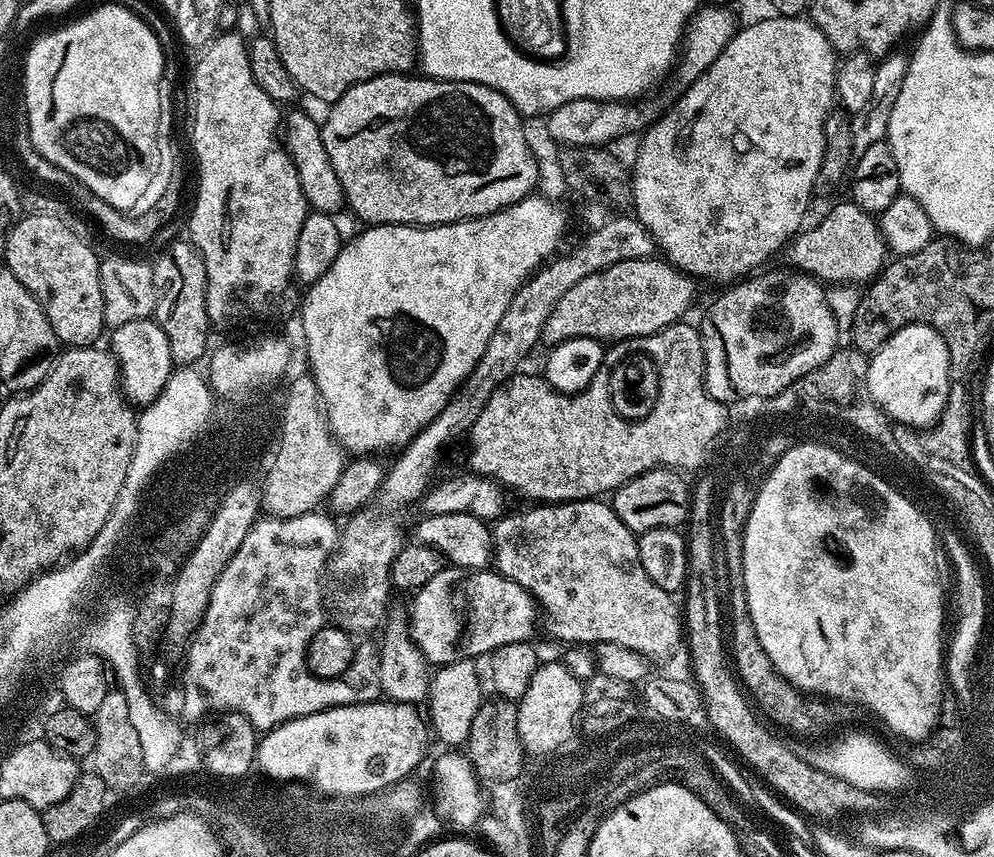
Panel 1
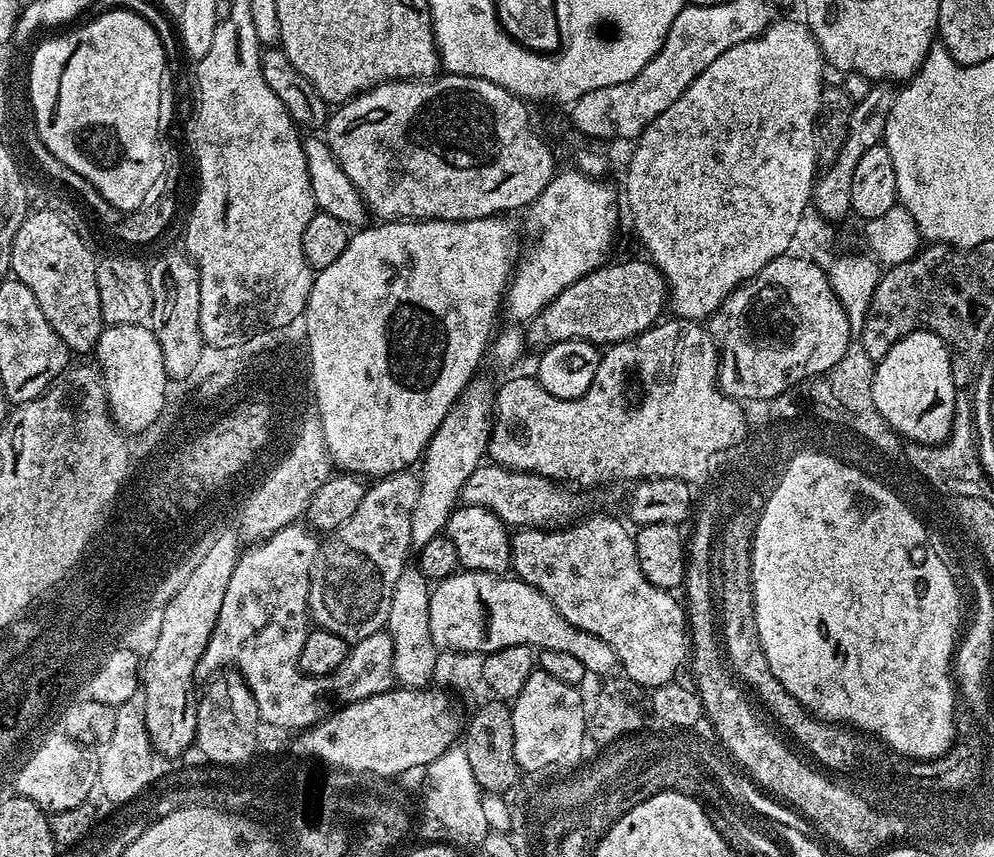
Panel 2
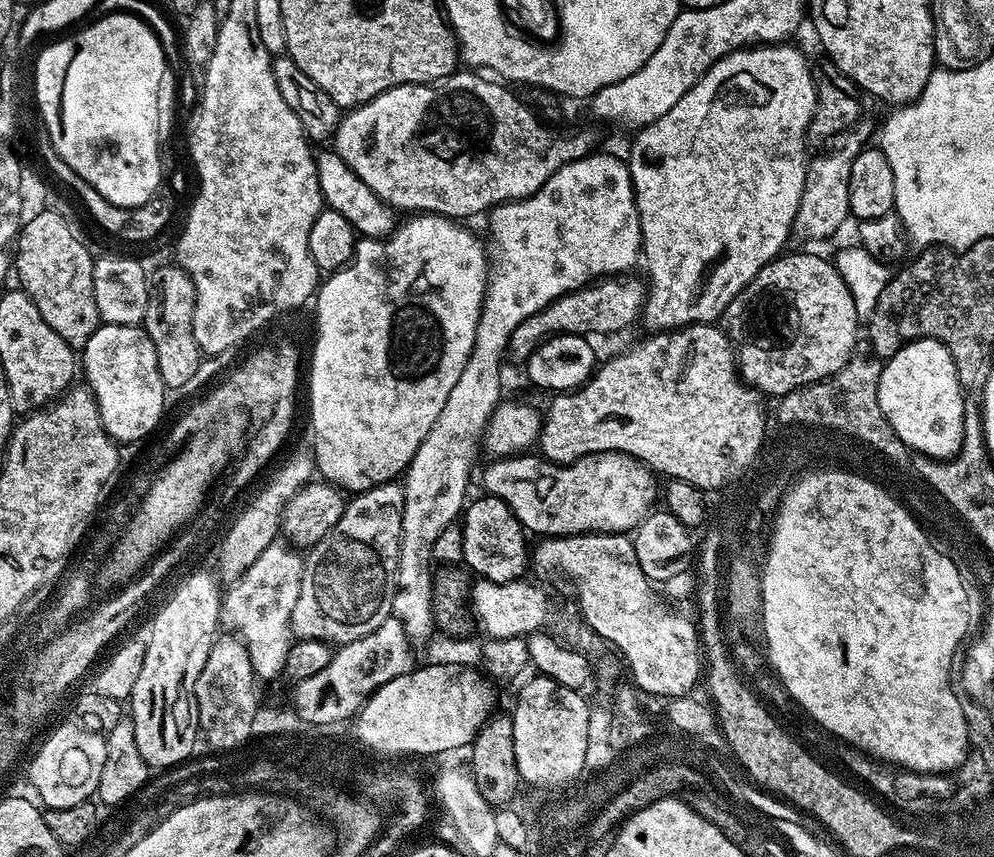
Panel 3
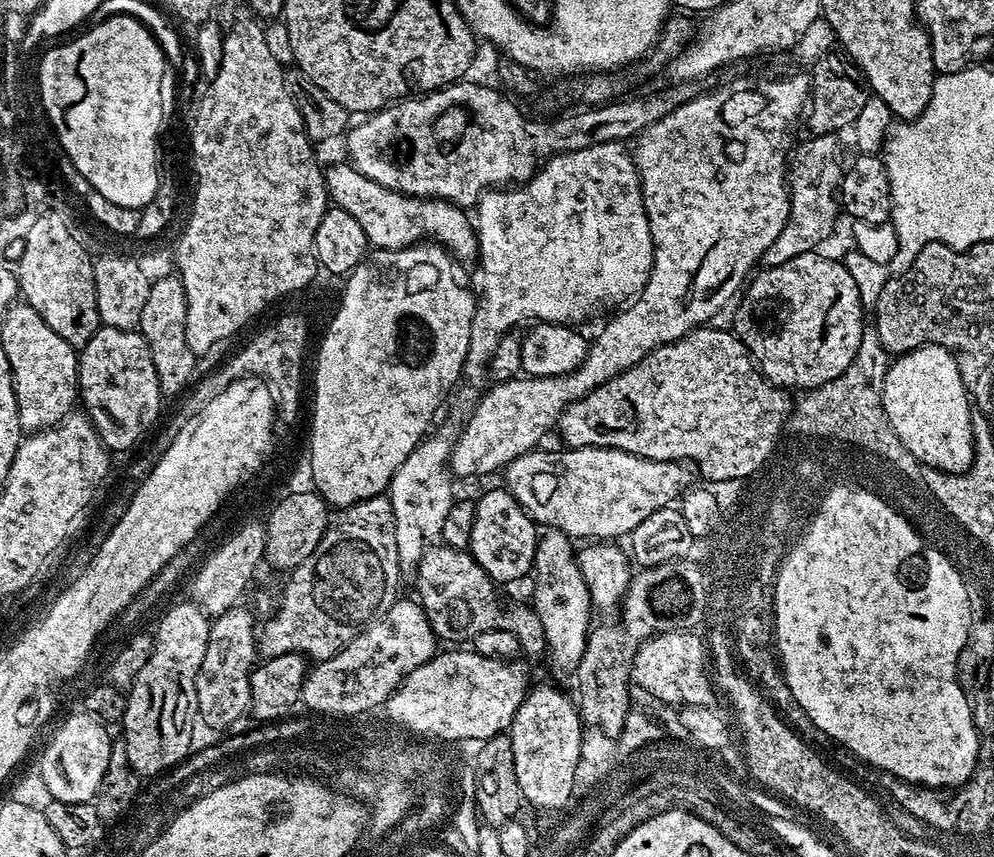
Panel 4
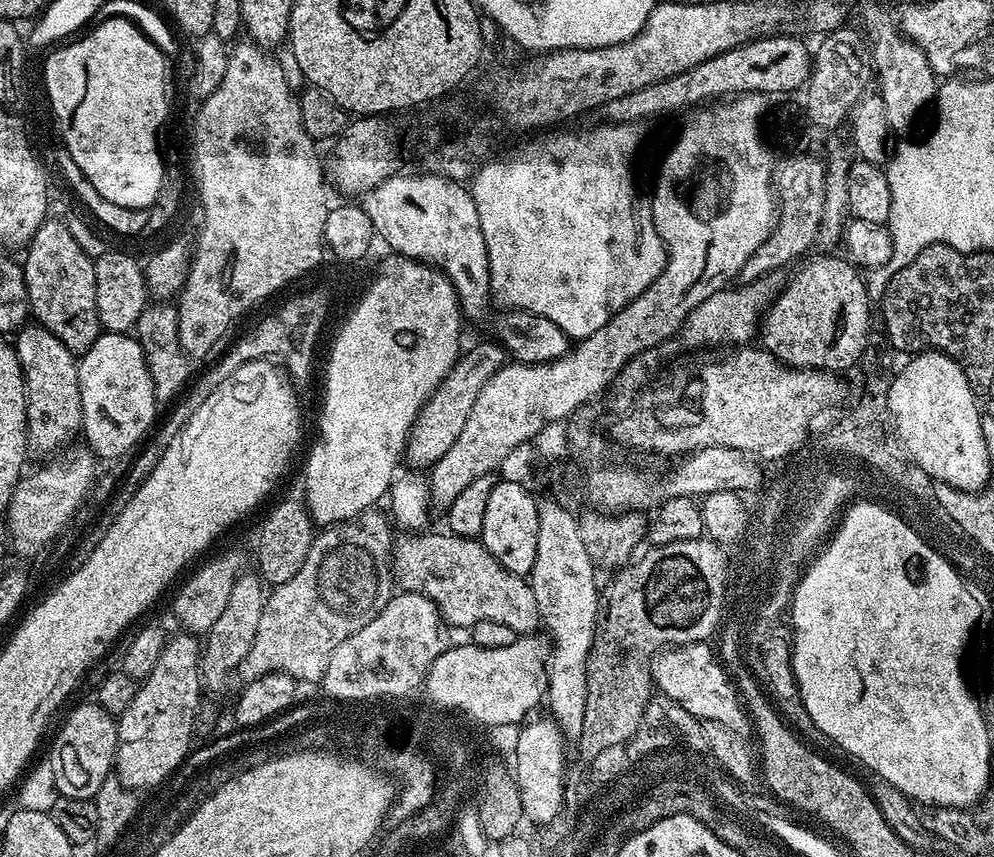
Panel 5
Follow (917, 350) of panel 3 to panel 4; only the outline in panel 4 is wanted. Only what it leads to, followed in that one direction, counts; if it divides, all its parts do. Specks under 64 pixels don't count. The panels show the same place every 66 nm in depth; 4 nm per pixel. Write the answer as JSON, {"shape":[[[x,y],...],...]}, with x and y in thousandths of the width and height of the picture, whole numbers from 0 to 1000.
{"shape":[[[932,401],[928,406],[922,406],[918,411],[911,411],[902,414],[896,421],[893,435],[891,436],[889,448],[889,474],[891,488],[894,490],[895,497],[906,512],[907,520],[920,532],[925,541],[930,541],[933,545],[943,546],[949,551],[971,551],[978,543],[980,534],[980,516],[978,515],[978,477],[974,457],[968,450],[968,436],[964,436],[964,427],[960,422],[958,414],[948,404],[943,401]]]}

